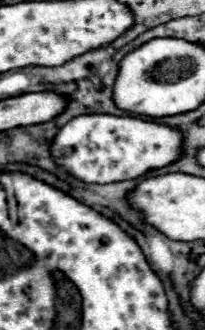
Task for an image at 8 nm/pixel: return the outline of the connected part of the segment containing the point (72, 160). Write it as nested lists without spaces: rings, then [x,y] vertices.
[[[80,115],[60,127],[56,139],[52,139],[52,159],[68,175],[84,183],[112,183],[138,179],[146,171],[170,165],[180,157],[180,147],[180,131],[162,123],[140,117]]]

